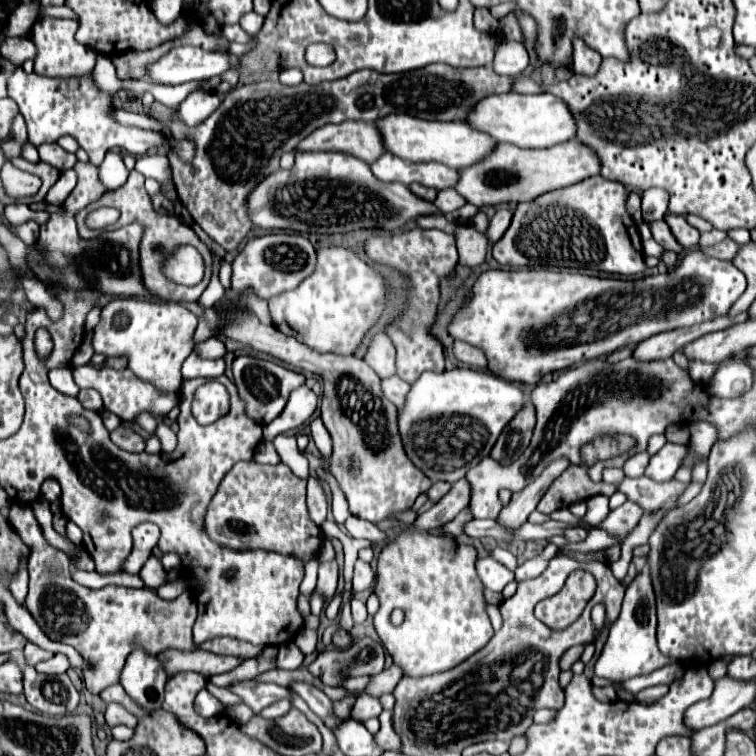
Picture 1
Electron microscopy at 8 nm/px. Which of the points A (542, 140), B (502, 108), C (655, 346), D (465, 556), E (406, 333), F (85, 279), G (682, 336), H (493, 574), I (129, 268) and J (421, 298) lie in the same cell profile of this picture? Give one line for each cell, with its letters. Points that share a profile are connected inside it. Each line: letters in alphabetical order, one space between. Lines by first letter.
A B
C G
D
E J
F I
H

